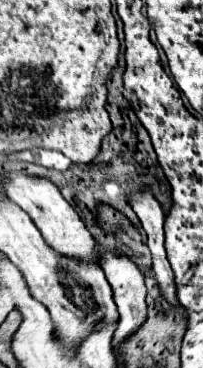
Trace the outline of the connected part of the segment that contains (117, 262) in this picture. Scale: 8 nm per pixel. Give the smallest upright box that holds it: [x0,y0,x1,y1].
[100,249,146,347]

